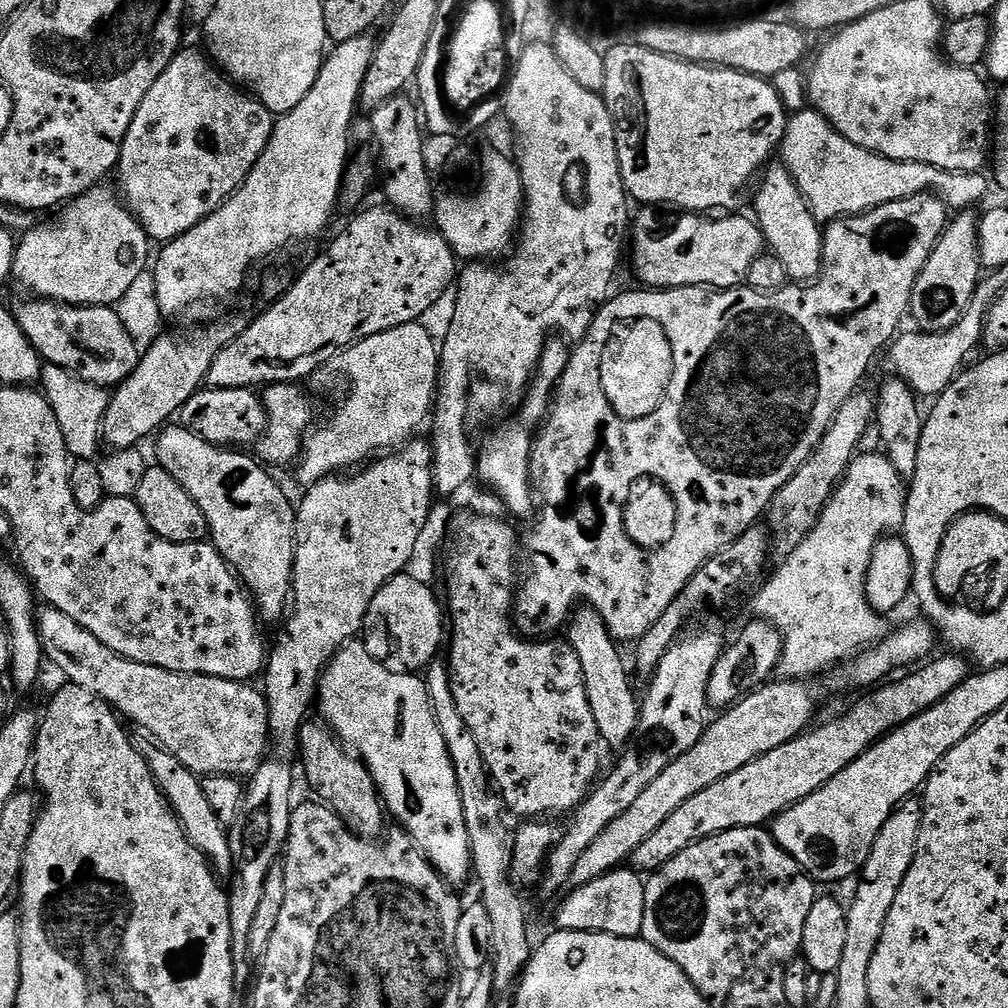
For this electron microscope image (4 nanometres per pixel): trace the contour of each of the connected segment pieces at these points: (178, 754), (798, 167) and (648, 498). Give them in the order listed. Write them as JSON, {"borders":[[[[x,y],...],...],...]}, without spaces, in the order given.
{"borders":[[[[41,607],[36,618],[36,629],[47,663],[51,667],[53,664],[64,675],[63,679],[67,683],[82,686],[82,690],[90,690],[90,694],[98,694],[98,698],[105,700],[129,725],[137,724],[141,733],[170,750],[170,754],[174,754],[174,758],[178,758],[178,762],[182,762],[186,770],[195,772],[201,778],[251,778],[264,765],[270,752],[270,733],[268,703],[259,687],[248,682],[213,676],[183,676],[180,672],[127,660],[114,654],[114,650],[102,646],[102,642],[98,642],[98,638],[90,634],[90,630],[78,626],[74,618],[66,618],[66,614],[62,614],[62,610],[57,608]]],[[[783,71],[782,74],[778,74],[774,77],[774,83],[776,85],[776,89],[778,90],[778,94],[782,98],[782,102],[784,103],[785,108],[788,109],[789,113],[795,114],[788,121],[788,129],[784,132],[784,143],[780,145],[778,152],[782,157],[782,163],[785,168],[788,169],[789,174],[794,178],[794,182],[798,186],[798,190],[803,194],[805,202],[808,204],[808,209],[814,214],[814,218],[821,222],[833,222],[835,220],[843,220],[849,217],[861,216],[864,212],[870,212],[877,208],[878,206],[882,206],[883,204],[889,204],[890,202],[894,202],[895,200],[905,200],[906,198],[910,198],[911,196],[917,196],[920,192],[929,192],[938,197],[941,202],[948,205],[949,209],[952,210],[968,210],[973,206],[972,204],[980,204],[984,199],[988,196],[988,184],[990,188],[990,180],[984,177],[984,174],[969,174],[966,172],[947,172],[946,170],[938,170],[934,166],[926,166],[922,162],[906,162],[905,164],[900,160],[887,160],[885,156],[880,156],[877,152],[871,152],[870,150],[866,150],[862,146],[854,146],[854,142],[850,142],[846,139],[842,134],[838,134],[838,130],[834,130],[833,126],[824,116],[820,115],[819,112],[815,110],[807,110],[808,112],[800,112],[796,116],[796,111],[799,110],[800,107],[805,107],[806,104],[806,84],[802,79],[802,76],[799,76],[799,71]]],[[[644,472],[644,476],[636,476],[636,480],[628,484],[628,496],[624,496],[624,504],[620,504],[620,532],[624,532],[624,540],[628,540],[636,552],[660,556],[660,552],[668,552],[668,548],[676,544],[680,512],[684,512],[684,508],[680,508],[680,496],[676,496],[676,488],[672,488],[672,476]]]]}

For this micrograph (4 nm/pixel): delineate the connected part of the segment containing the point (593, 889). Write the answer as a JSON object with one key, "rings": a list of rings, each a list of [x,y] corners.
{"rings":[[[621,866],[598,877],[588,885],[577,887],[573,896],[560,908],[556,916],[557,929],[566,932],[605,932],[615,936],[639,937],[642,933],[642,918],[646,910],[643,879],[635,871]]]}

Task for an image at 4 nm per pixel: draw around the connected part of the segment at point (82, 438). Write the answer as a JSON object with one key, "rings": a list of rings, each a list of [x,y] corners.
{"rings":[[[53,364],[43,365],[39,383],[44,397],[54,410],[54,418],[58,418],[58,426],[62,426],[62,438],[66,438],[69,457],[95,461],[96,443],[99,445],[102,440],[102,421],[108,409],[109,393],[103,388],[82,382],[71,372]]]}

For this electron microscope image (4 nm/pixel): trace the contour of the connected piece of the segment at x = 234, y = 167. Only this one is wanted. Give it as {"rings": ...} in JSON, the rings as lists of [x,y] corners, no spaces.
{"rings":[[[187,48],[177,52],[170,66],[162,70],[158,82],[150,86],[150,94],[142,98],[142,106],[138,106],[138,114],[134,114],[134,122],[130,122],[120,147],[118,176],[120,172],[123,203],[152,242],[174,240],[221,208],[244,185],[244,179],[254,170],[254,162],[258,162],[272,137],[273,113],[225,78],[203,51]]]}

